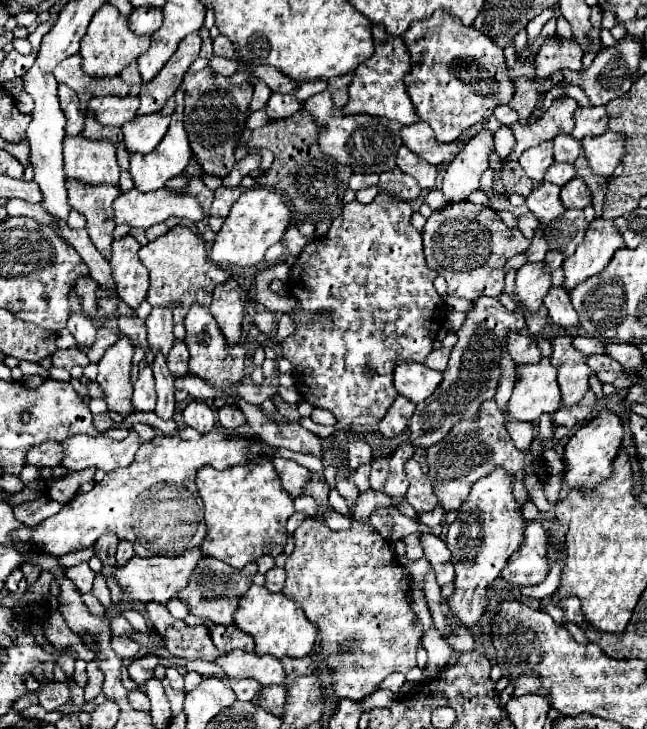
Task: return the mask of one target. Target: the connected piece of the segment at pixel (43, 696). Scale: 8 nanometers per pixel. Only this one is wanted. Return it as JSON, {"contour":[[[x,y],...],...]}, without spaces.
{"contour":[[[48,681],[48,683],[40,683],[38,687],[38,699],[40,705],[46,711],[56,711],[60,709],[70,697],[68,685],[66,683],[58,683],[58,681]]]}

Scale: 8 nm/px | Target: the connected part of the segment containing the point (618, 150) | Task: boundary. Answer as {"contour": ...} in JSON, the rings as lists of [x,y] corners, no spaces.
{"contour":[[[606,131],[598,137],[584,137],[582,149],[588,167],[596,175],[612,177],[616,165],[624,157],[624,139],[614,131]]]}

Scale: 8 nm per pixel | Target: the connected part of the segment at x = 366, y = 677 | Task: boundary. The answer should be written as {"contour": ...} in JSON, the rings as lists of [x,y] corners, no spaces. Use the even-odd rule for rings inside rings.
{"contour":[[[374,489],[360,493],[356,503],[350,507],[350,527],[342,531],[330,529],[314,517],[306,517],[302,525],[294,531],[296,547],[284,565],[286,583],[282,593],[288,599],[300,603],[306,617],[316,623],[320,633],[324,633],[322,649],[338,649],[336,661],[346,663],[346,681],[336,683],[334,693],[348,699],[362,699],[364,695],[376,691],[380,683],[394,671],[408,673],[416,665],[416,647],[422,637],[422,623],[408,603],[410,583],[402,567],[396,563],[390,541],[386,541],[370,523],[374,509],[380,505],[392,507],[392,499],[388,499],[388,495],[384,495],[382,491]]]}

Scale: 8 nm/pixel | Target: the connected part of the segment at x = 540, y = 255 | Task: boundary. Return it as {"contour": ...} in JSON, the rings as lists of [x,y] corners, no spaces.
{"contour":[[[540,225],[538,231],[536,231],[536,237],[532,239],[530,247],[528,247],[522,255],[528,259],[528,263],[538,263],[538,261],[544,259],[546,251],[548,251],[548,245],[546,245],[546,241],[544,241],[544,237],[542,237],[542,225]]]}

